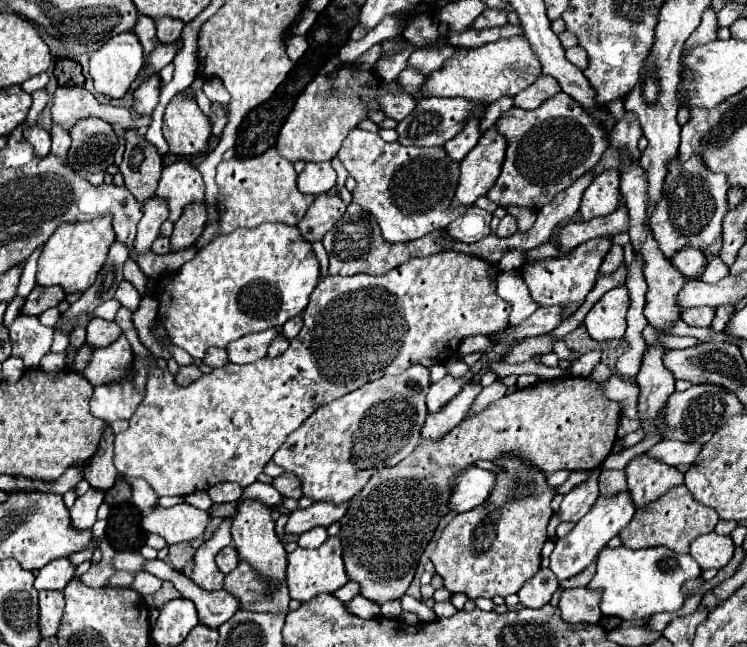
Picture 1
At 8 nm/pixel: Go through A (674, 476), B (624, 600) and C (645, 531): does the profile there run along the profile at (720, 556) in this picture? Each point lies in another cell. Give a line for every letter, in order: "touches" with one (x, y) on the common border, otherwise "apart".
A: apart
B: touches (695, 561)
C: touches (697, 537)

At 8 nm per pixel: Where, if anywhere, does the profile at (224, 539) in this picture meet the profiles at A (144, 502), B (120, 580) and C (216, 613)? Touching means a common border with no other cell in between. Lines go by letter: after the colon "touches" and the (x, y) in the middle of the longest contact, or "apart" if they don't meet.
A: apart
B: apart
C: touches (204, 588)

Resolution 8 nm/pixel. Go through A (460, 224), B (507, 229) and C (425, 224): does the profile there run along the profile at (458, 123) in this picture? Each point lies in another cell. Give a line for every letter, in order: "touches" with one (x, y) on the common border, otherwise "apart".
A: apart
B: apart
C: touches (418, 145)

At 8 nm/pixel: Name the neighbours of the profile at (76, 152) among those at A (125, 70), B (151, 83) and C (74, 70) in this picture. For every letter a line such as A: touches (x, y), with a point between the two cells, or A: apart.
A: apart
B: apart
C: apart

